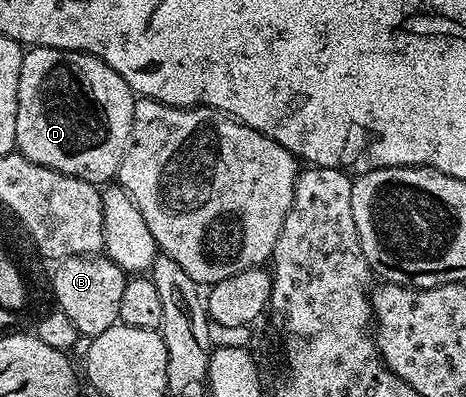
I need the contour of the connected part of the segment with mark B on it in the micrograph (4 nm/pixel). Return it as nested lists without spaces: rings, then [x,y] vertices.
[[[106,255],[90,257],[66,257],[55,266],[52,273],[52,293],[56,296],[55,308],[63,311],[78,327],[81,338],[91,339],[102,335],[120,320],[118,303],[122,303],[122,291],[126,274]]]

